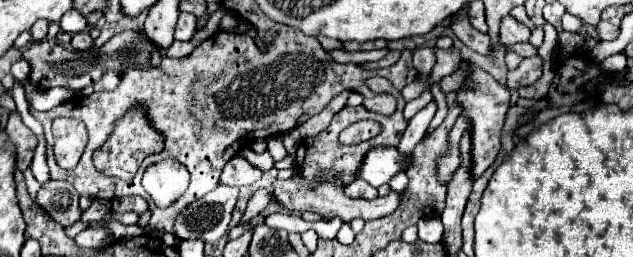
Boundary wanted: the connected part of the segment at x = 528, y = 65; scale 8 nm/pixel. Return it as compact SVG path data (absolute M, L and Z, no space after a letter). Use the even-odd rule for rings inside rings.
M539 55L523 59L517 69L507 73L507 87L509 89L519 89L519 87L531 85L541 77L541 71L543 71L543 61L541 61Z

